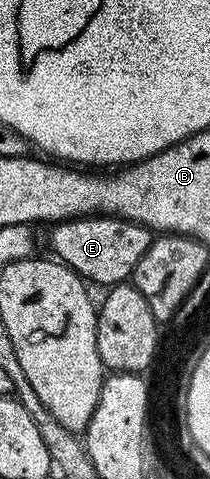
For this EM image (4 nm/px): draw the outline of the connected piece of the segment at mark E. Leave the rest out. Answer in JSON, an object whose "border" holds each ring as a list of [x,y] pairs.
{"border":[[[80,216],[75,220],[61,220],[53,223],[52,228],[52,252],[59,263],[68,265],[73,272],[77,272],[85,281],[93,280],[96,284],[113,286],[123,284],[131,277],[132,271],[138,265],[139,260],[148,250],[154,239],[153,229],[139,224],[133,220],[123,220],[121,216]]]}

